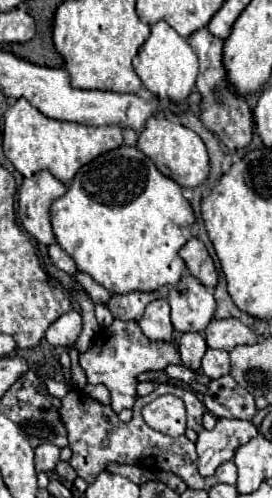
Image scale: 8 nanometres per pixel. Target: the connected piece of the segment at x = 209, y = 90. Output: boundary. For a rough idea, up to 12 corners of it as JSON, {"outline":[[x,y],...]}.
{"outline":[[207,27],[199,57],[199,117],[231,149],[253,139],[253,115],[225,79],[223,39]]}

